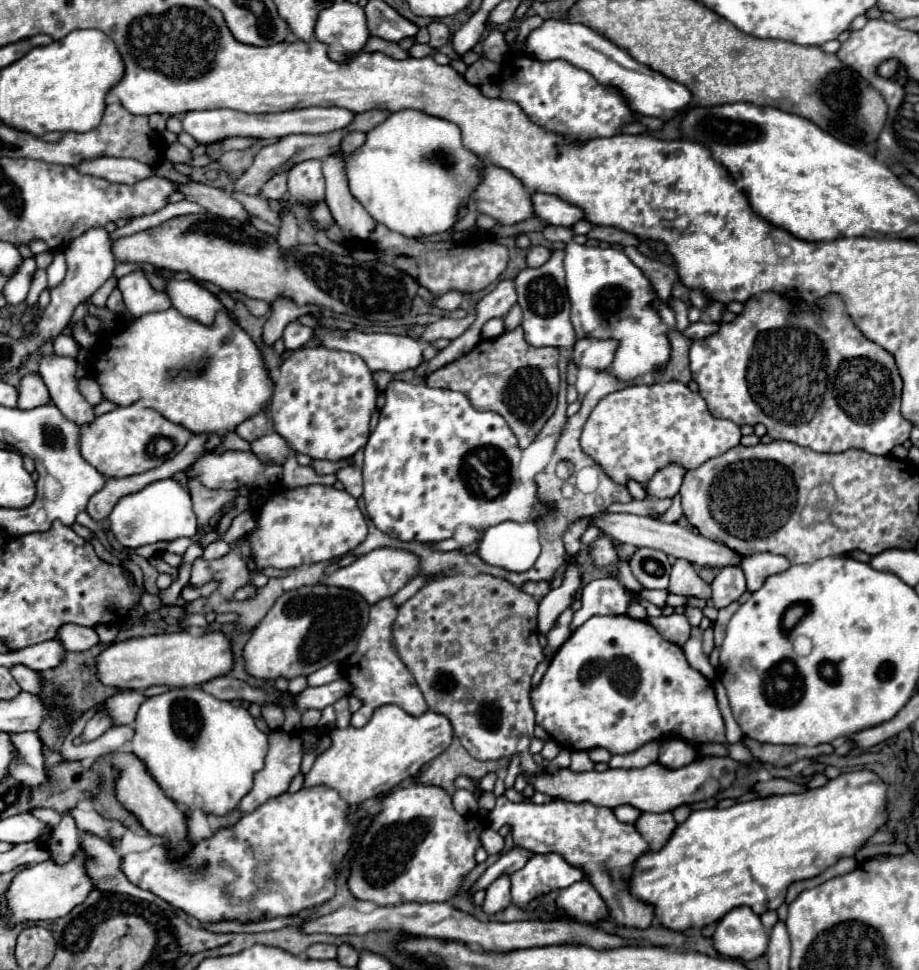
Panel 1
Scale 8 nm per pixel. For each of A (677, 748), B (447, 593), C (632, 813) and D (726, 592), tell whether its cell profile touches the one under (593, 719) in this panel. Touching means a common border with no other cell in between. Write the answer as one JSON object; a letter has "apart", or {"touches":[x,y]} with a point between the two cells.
{"A":{"touches":[681,739]},"B":{"touches":[532,706]},"C":"apart","D":"apart"}

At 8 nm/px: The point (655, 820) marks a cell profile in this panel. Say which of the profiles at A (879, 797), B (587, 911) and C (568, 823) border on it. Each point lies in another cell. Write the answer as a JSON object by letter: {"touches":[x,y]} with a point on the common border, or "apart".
{"A":{"touches":[666,841]},"B":"apart","C":{"touches":[642,837]}}

